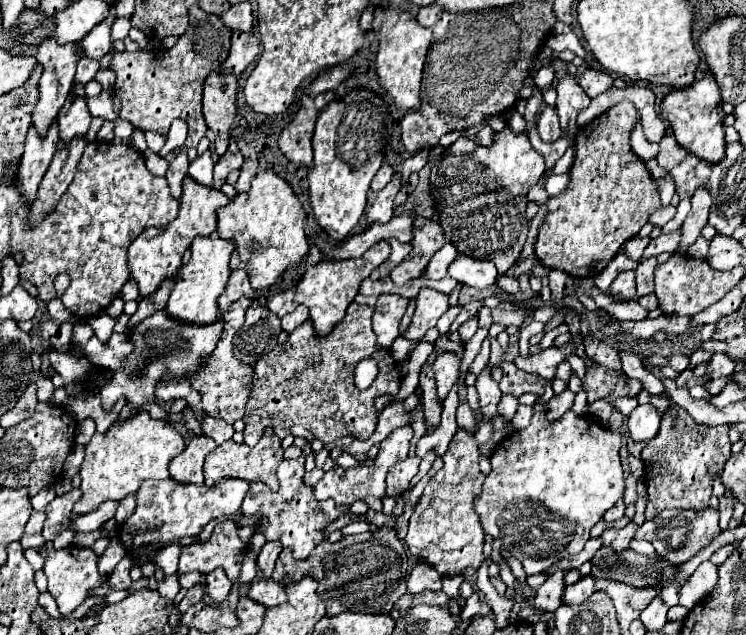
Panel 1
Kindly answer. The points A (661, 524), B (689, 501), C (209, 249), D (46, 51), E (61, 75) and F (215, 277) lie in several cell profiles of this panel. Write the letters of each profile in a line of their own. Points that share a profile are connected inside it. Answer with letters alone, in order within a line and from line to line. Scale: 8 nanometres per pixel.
A
B
C F
D E

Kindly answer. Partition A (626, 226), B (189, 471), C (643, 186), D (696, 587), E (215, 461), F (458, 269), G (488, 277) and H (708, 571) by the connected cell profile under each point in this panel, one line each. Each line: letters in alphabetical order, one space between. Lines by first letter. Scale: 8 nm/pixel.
A C
B
D H
E
F G

